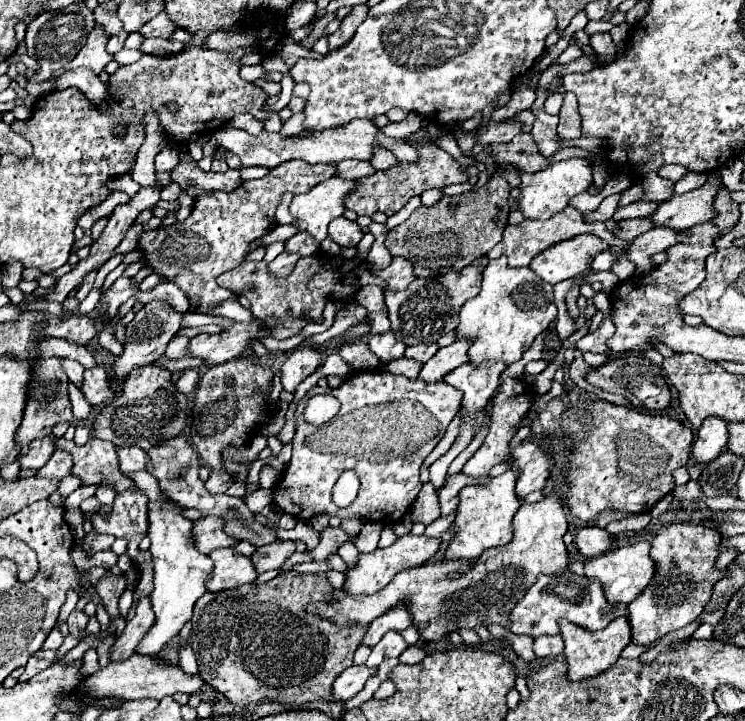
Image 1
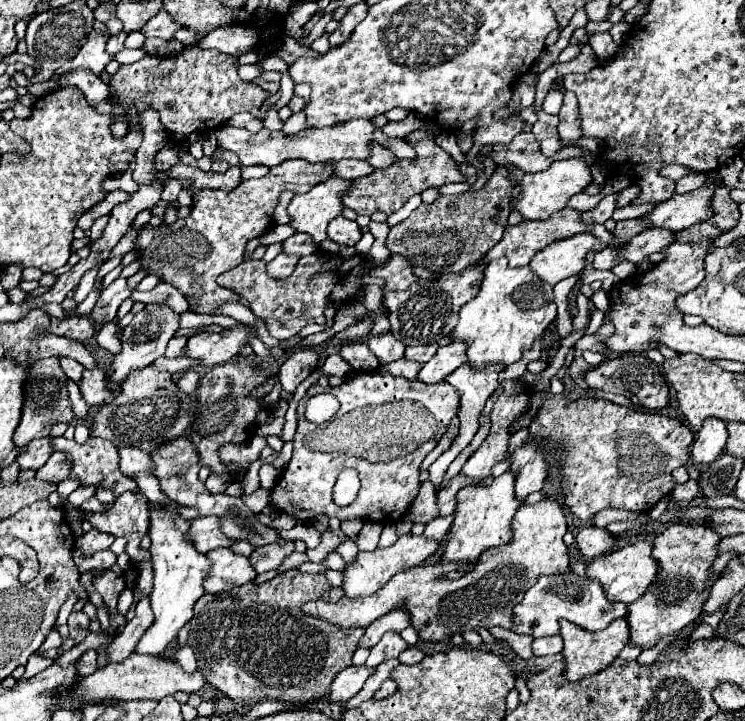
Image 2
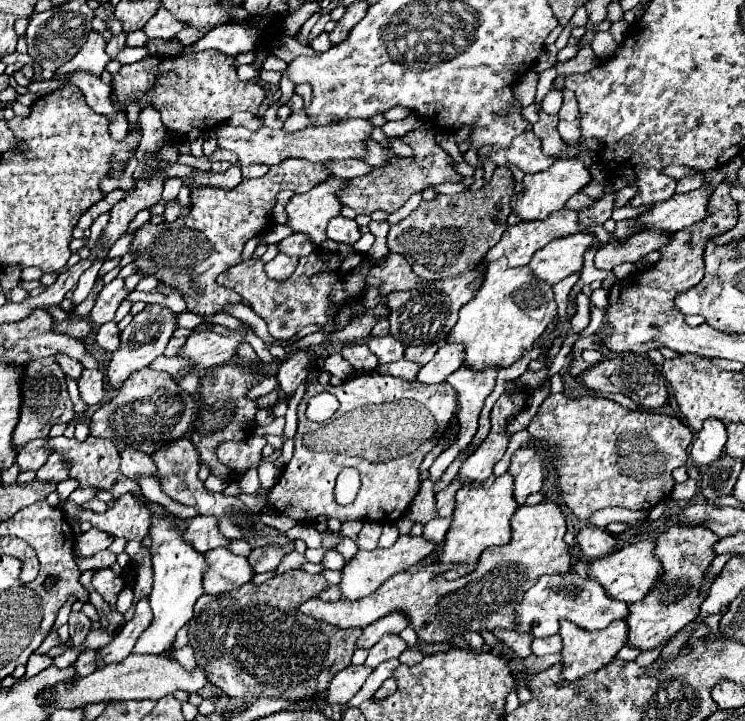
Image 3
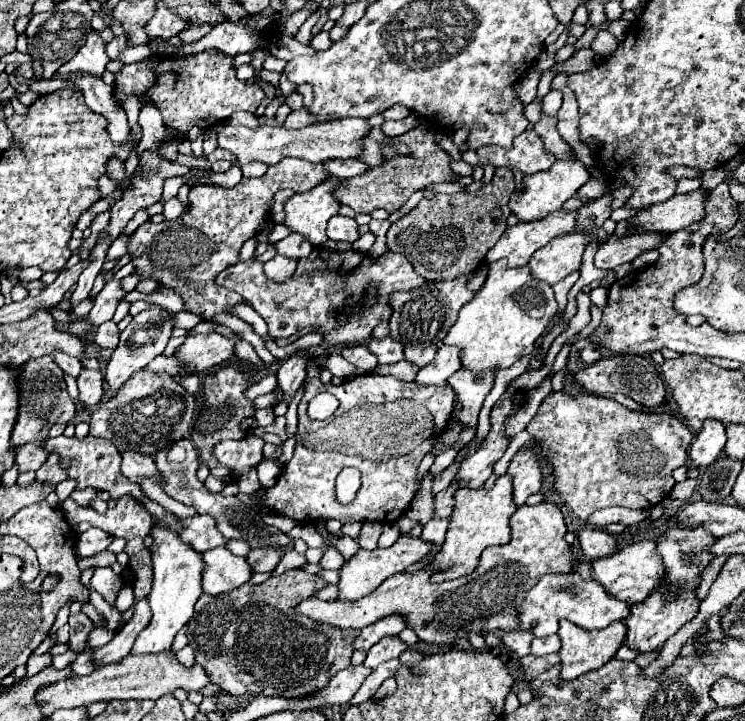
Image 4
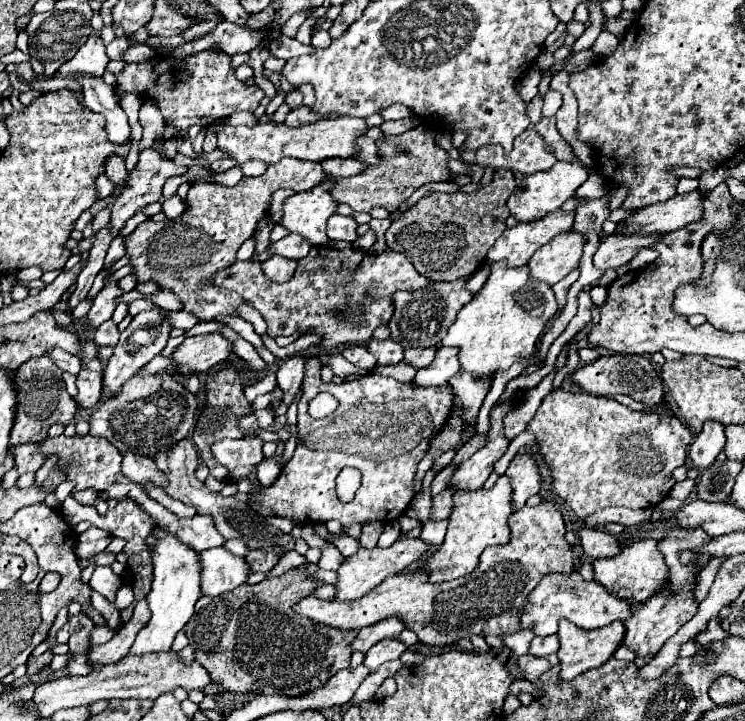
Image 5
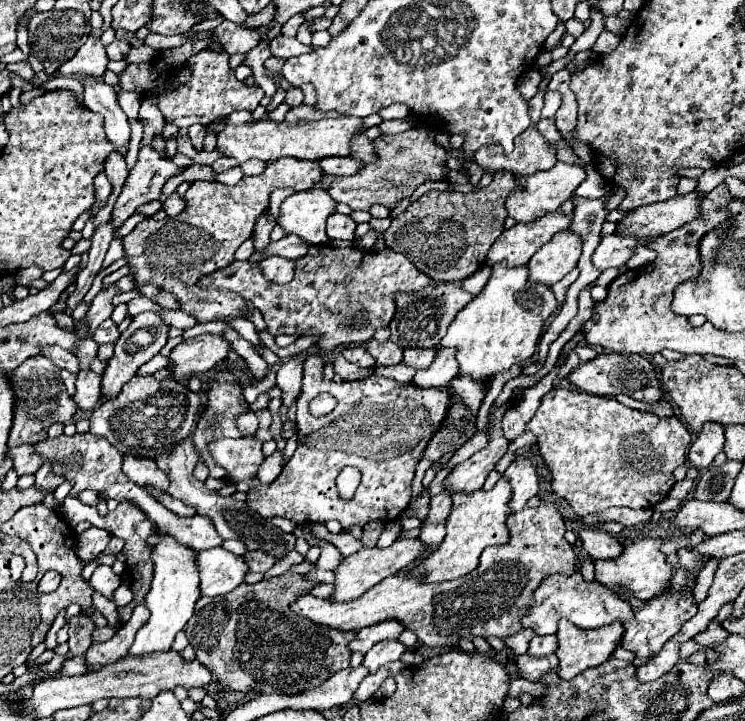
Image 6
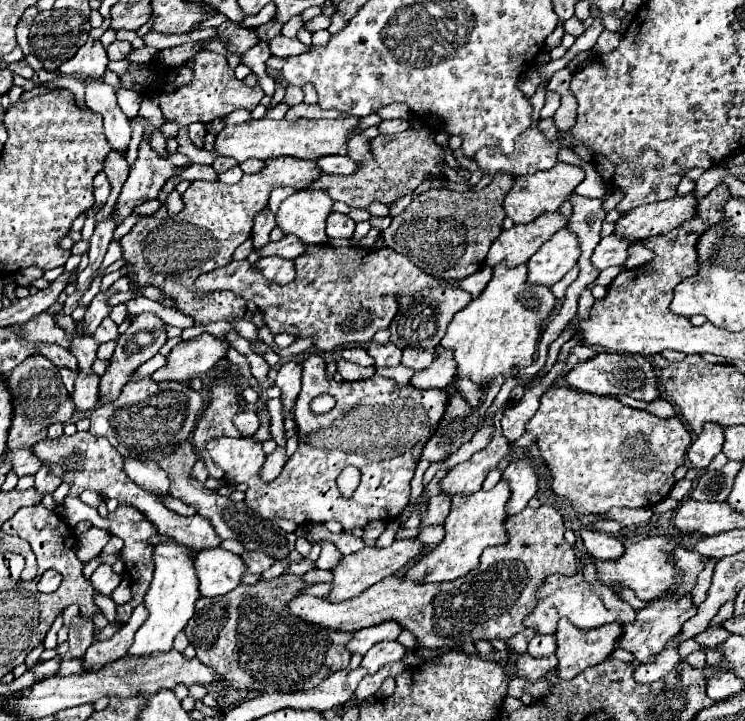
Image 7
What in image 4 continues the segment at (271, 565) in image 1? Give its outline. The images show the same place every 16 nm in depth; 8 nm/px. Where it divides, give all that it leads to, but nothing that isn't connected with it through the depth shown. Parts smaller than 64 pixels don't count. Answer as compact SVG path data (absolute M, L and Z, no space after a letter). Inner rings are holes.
M256 548L250 550L246 560L252 566L252 572L270 572L280 562L280 554L272 548Z

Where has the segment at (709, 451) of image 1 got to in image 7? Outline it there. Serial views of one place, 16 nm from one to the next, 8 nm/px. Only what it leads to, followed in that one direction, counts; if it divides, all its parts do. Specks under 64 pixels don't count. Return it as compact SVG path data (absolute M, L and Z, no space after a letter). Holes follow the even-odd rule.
M704 424L702 434L696 438L696 442L688 450L688 460L692 468L704 470L710 460L722 450L724 444L724 428L720 424Z

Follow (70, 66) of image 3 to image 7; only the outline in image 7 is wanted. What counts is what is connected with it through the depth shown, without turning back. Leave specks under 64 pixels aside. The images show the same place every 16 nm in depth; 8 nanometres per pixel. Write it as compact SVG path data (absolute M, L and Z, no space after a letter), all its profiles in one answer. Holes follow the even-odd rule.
M88 40L70 60L66 60L58 70L62 76L78 78L102 78L108 66L106 50L100 40Z

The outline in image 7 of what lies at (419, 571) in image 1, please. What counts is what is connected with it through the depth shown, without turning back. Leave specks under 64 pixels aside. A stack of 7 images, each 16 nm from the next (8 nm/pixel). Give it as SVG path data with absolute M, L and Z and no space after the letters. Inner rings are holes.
M544 504L540 508L524 508L516 516L508 516L504 522L508 542L504 546L492 546L482 554L480 566L468 576L442 582L442 584L418 584L410 580L400 580L400 576L390 576L372 588L364 590L360 596L344 602L326 602L322 598L300 594L296 600L288 602L288 610L302 618L308 624L316 624L320 628L332 628L338 632L356 632L368 626L376 626L382 622L398 622L404 630L416 636L418 646L422 648L442 648L442 650L462 650L464 642L476 642L476 640L508 640L514 634L524 630L524 616L532 612L536 606L536 592L544 586L544 580L552 574L562 576L574 576L578 572L578 558L572 550L572 546L564 540L564 522L558 510L554 506Z

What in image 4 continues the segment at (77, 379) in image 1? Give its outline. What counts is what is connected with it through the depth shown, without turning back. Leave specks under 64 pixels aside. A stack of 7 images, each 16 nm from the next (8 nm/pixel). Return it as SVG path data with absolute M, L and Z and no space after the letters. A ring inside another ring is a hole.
M56 350L56 352L52 352L52 358L54 358L56 364L60 364L60 368L62 368L64 372L68 372L68 374L72 374L72 376L78 376L80 370L82 370L82 362L80 362L78 358L66 354L66 352L58 352L58 350Z

